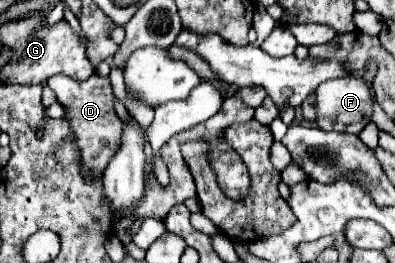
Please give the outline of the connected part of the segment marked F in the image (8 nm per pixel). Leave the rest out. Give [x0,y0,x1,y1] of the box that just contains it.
[316,73,374,135]

